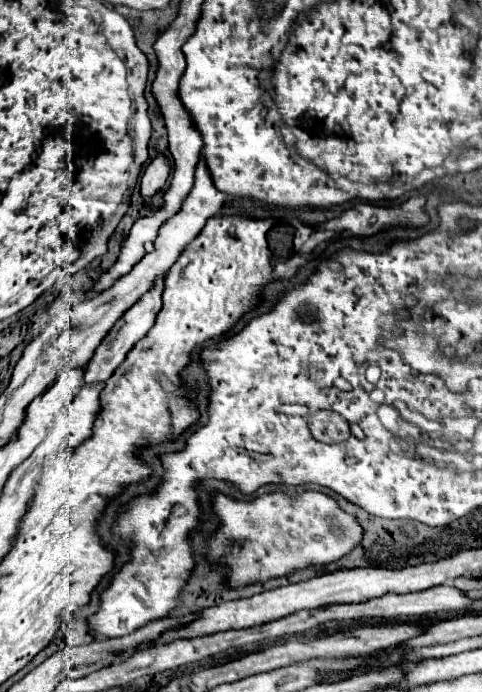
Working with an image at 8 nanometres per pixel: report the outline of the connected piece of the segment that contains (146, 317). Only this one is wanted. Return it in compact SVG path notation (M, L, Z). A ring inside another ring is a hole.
M164 275L162 277L158 277L156 281L154 281L154 285L152 285L152 289L148 291L148 293L144 293L142 297L140 297L140 301L136 301L120 319L118 319L118 323L112 327L112 331L108 333L108 337L104 337L104 341L98 345L98 349L96 349L96 353L94 353L94 357L92 357L92 363L88 363L86 365L86 369L84 369L84 381L86 383L96 383L96 381L106 381L110 375L112 375L112 371L126 359L126 353L132 349L132 345L136 343L136 341L140 341L148 331L150 331L150 327L154 325L154 319L156 319L156 315L158 315L158 311L162 309L162 289L164 289Z

